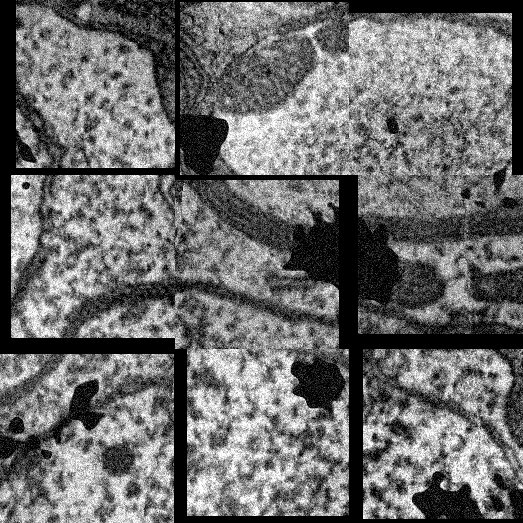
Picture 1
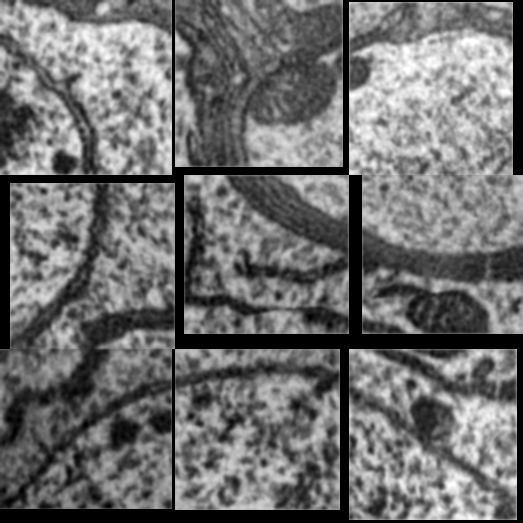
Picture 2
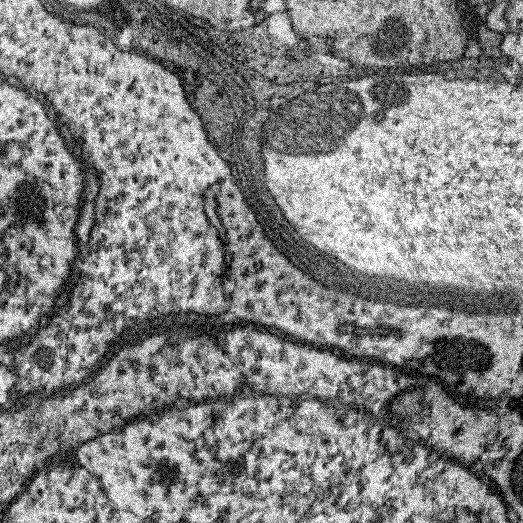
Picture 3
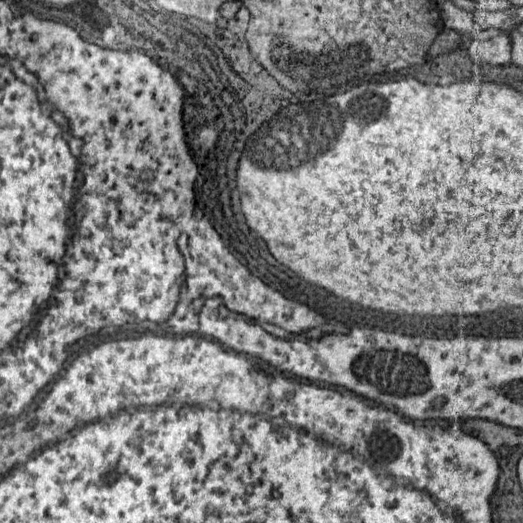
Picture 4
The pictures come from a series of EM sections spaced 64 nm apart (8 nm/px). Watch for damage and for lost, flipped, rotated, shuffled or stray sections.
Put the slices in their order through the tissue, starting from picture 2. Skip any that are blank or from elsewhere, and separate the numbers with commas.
2, 4, 1, 3

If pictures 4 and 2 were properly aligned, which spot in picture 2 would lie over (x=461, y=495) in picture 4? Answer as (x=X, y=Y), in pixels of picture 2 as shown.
(x=503, y=472)

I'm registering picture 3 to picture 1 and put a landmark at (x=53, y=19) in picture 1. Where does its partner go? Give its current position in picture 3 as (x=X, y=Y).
(x=102, y=39)

